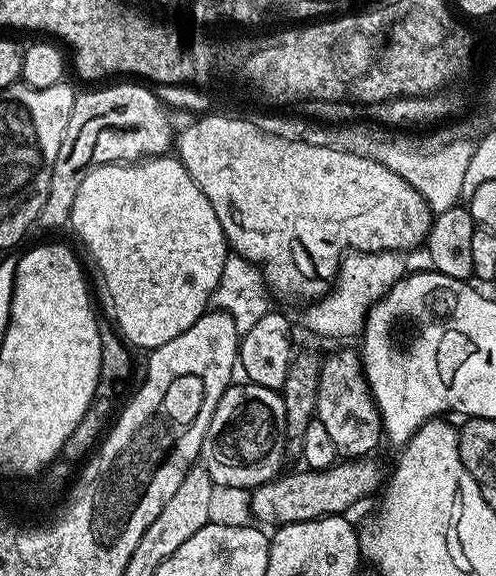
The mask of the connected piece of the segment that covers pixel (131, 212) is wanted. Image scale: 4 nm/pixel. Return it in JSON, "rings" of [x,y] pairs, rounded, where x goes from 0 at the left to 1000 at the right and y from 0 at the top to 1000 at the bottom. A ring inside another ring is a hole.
{"rings":[[[349,267],[319,269],[310,274],[288,274],[284,280],[208,280],[181,292],[163,311],[157,313],[153,328],[153,349],[145,349],[145,370],[139,392],[149,394],[153,406],[165,413],[169,427],[181,434],[198,470],[206,476],[206,491],[214,497],[214,512],[222,517],[222,540],[226,559],[240,582],[254,590],[264,604],[294,602],[308,606],[323,599],[339,599],[347,585],[363,585],[371,571],[387,571],[399,552],[425,531],[435,495],[444,495],[444,481],[452,474],[452,453],[460,441],[456,406],[444,391],[444,377],[435,377],[435,363],[411,342],[411,335],[387,314],[379,293]]]}

